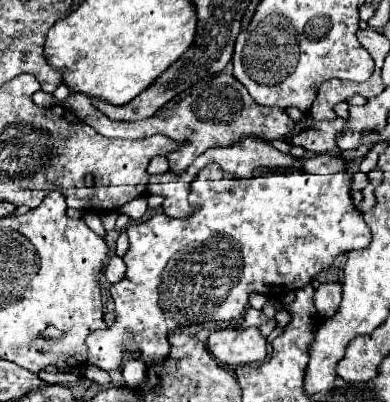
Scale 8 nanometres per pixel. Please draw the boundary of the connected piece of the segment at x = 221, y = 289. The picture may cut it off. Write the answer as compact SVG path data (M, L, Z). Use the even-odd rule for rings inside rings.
M209 163L209 165L205 165L197 173L195 181L191 183L189 205L193 207L193 215L191 217L173 219L173 217L167 217L165 213L159 213L159 215L153 215L147 221L141 221L141 223L135 223L135 225L127 227L129 249L121 257L125 261L125 265L127 265L127 271L125 271L125 277L119 283L111 285L111 297L115 301L117 319L105 331L95 331L95 333L91 333L87 337L89 353L87 353L85 365L95 365L95 367L99 367L103 371L111 371L111 369L115 369L115 367L119 367L123 363L123 357L127 353L135 353L135 351L141 353L141 361L147 363L147 365L149 363L163 363L163 357L167 357L167 353L169 353L167 335L171 331L187 327L187 325L207 323L207 321L237 321L239 317L243 317L243 313L247 309L247 297L251 293L261 293L261 295L267 295L267 297L283 297L289 291L303 289L307 283L311 283L311 279L319 271L331 267L339 253L347 253L347 251L353 251L353 249L363 249L371 241L371 231L365 225L365 221L361 217L361 211L351 201L349 173L347 171L343 171L343 173L329 173L329 175L311 175L311 173L305 173L303 169L289 169L289 173L273 173L273 175L259 175L259 177L237 179L237 177L231 177L231 173L223 171L219 165Z

